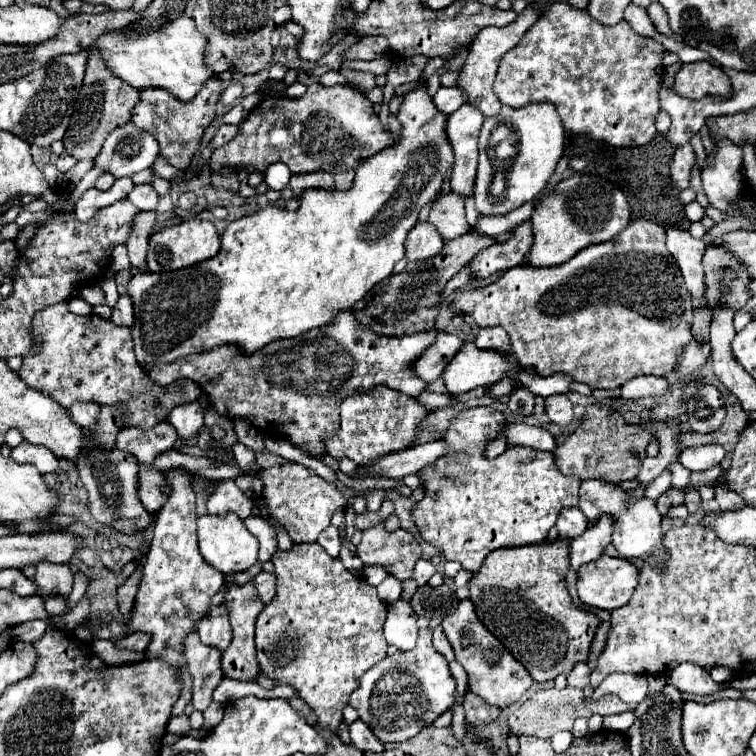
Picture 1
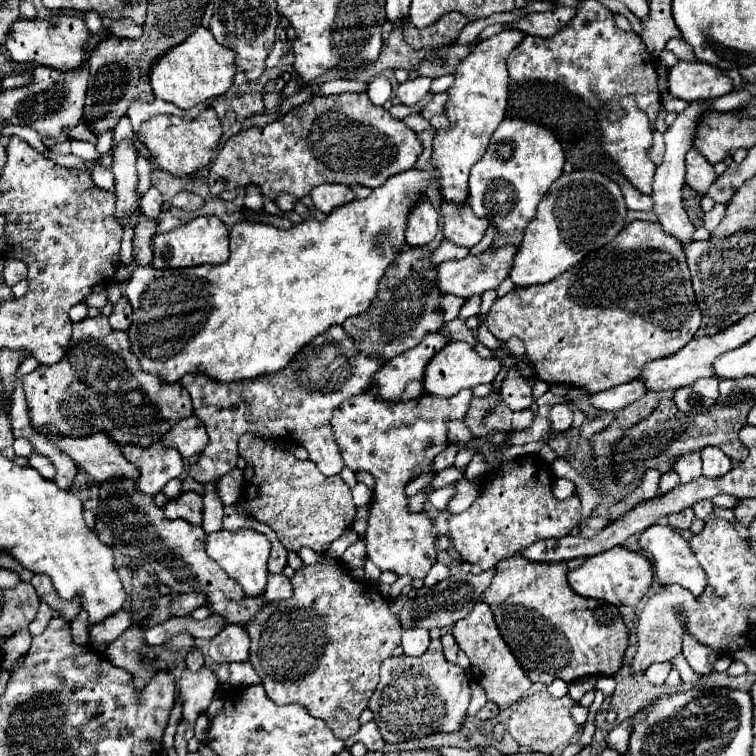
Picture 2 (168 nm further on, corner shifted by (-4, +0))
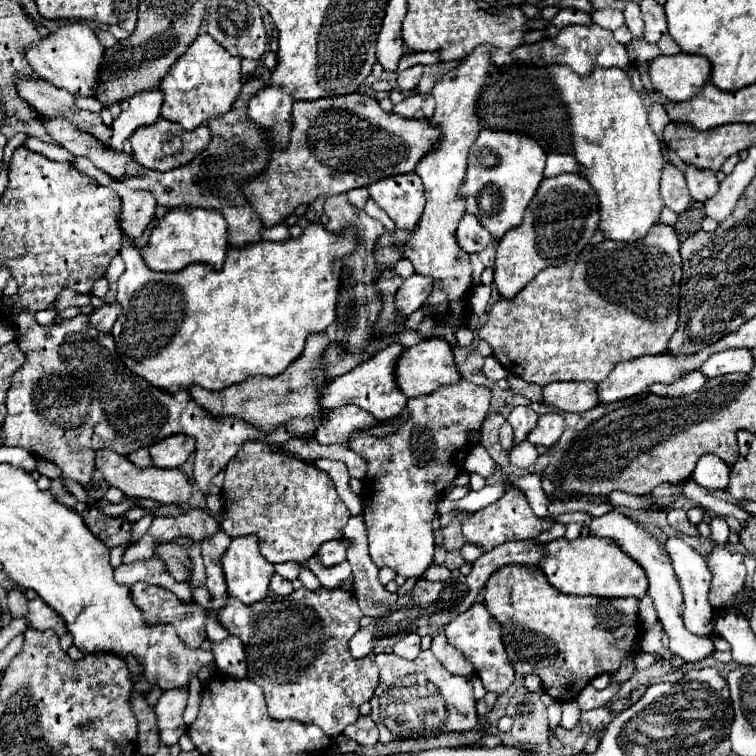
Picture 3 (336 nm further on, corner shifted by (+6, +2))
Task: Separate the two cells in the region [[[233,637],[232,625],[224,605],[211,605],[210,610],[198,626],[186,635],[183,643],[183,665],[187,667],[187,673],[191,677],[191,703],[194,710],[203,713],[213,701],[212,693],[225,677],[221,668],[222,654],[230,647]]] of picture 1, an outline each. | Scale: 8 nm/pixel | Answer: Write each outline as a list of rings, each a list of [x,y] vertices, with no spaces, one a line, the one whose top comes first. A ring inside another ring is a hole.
[[[211,605],[207,614],[198,622],[197,630],[204,645],[225,652],[233,637],[227,608],[224,605]]]
[[[197,627],[186,635],[183,643],[183,665],[191,677],[191,703],[203,713],[213,701],[212,693],[225,677],[221,668],[222,651],[204,645]]]

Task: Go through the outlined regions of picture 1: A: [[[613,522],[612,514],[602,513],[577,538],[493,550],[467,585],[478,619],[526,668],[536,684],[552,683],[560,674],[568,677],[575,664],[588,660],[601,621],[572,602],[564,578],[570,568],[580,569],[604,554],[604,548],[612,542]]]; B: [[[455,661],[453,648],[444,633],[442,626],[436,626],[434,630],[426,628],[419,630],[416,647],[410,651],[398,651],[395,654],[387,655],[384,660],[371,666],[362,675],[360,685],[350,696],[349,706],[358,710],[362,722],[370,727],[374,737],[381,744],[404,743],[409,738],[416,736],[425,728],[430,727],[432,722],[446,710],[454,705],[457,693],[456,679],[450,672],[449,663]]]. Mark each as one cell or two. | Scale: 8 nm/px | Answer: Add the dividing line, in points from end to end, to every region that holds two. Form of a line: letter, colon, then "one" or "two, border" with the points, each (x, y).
A: two, border (569, 540), (568, 559), (571, 567)
B: two, border (433, 630), (433, 647), (449, 662)

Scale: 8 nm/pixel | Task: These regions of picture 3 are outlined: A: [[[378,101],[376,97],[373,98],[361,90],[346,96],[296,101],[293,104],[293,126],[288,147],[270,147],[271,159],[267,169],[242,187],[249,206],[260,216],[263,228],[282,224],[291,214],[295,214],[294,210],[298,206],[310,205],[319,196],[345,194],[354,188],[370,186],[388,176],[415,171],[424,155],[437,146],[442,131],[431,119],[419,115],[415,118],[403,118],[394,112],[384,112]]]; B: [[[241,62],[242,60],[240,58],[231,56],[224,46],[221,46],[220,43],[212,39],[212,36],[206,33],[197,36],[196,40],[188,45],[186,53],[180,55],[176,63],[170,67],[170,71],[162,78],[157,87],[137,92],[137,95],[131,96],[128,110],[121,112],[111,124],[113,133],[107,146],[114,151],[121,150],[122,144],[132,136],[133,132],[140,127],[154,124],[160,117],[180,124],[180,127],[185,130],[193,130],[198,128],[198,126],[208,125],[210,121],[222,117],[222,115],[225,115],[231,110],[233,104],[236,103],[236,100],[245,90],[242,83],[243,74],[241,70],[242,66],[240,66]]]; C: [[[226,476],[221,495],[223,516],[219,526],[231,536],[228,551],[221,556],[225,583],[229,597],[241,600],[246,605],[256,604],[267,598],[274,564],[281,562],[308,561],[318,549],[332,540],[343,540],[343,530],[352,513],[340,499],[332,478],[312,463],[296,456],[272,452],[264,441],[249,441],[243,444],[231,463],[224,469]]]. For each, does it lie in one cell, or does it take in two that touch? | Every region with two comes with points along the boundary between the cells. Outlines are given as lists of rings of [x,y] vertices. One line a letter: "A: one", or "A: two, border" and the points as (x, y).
A: one
B: two, border (158, 86), (163, 95), (160, 106), (161, 116)
C: two, border (231, 538), (252, 534), (256, 538), (260, 554), (272, 565)

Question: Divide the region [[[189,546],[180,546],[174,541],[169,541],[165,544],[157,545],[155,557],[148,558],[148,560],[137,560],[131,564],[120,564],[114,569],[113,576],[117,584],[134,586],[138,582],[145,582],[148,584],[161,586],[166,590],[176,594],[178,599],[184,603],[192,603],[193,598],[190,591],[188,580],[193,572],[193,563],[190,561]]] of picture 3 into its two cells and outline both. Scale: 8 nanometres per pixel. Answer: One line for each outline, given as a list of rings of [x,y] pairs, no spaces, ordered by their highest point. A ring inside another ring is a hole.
[[[174,541],[157,545],[155,557],[165,563],[165,567],[172,573],[173,579],[178,582],[188,582],[193,572],[193,563],[190,561],[189,546],[180,546]]]
[[[157,557],[137,560],[131,564],[122,563],[114,569],[113,576],[117,584],[131,587],[138,582],[145,582],[170,590],[184,603],[193,601],[189,583],[173,579],[163,560]]]

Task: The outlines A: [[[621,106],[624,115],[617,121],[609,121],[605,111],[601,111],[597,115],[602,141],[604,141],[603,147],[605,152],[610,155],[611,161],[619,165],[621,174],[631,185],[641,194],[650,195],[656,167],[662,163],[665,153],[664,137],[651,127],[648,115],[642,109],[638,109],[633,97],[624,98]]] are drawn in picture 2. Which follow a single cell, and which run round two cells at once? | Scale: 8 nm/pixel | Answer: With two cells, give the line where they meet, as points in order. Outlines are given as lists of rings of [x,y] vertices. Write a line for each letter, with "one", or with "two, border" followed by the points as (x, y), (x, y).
A: two, border (651, 127), (652, 140), (648, 149), (648, 157), (656, 165)

